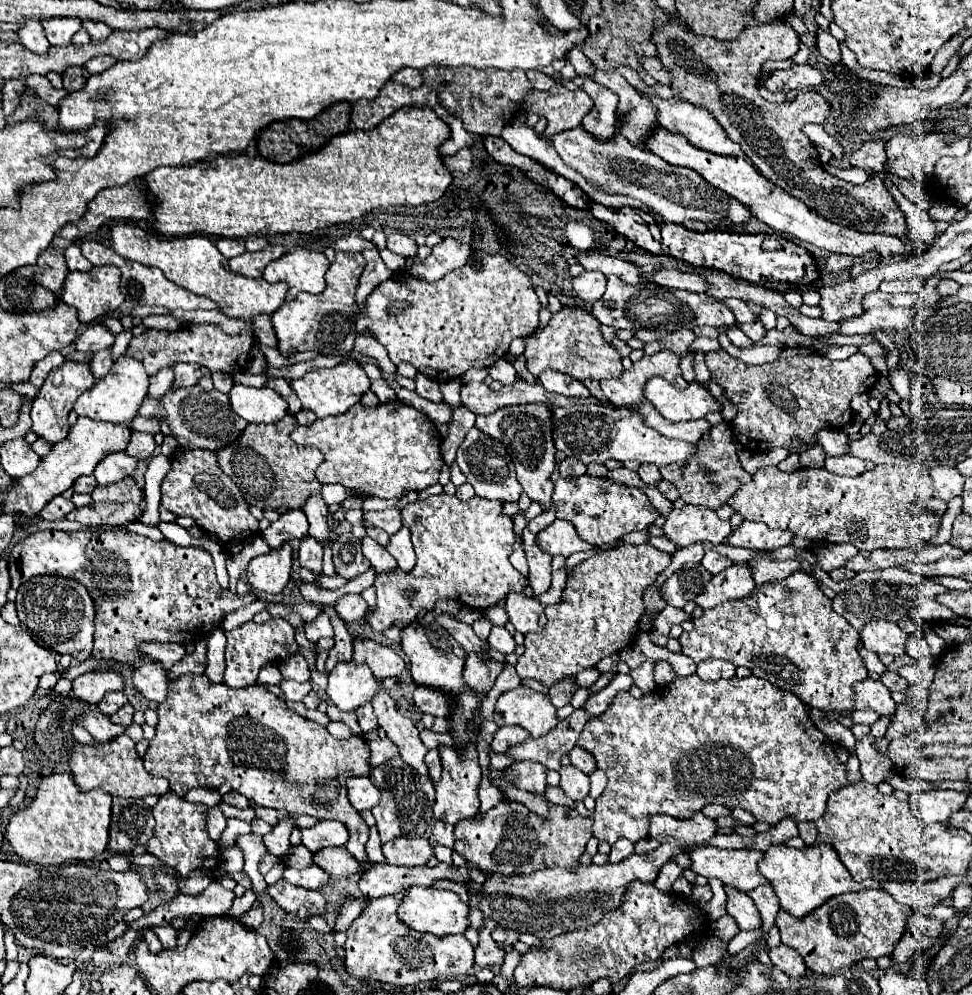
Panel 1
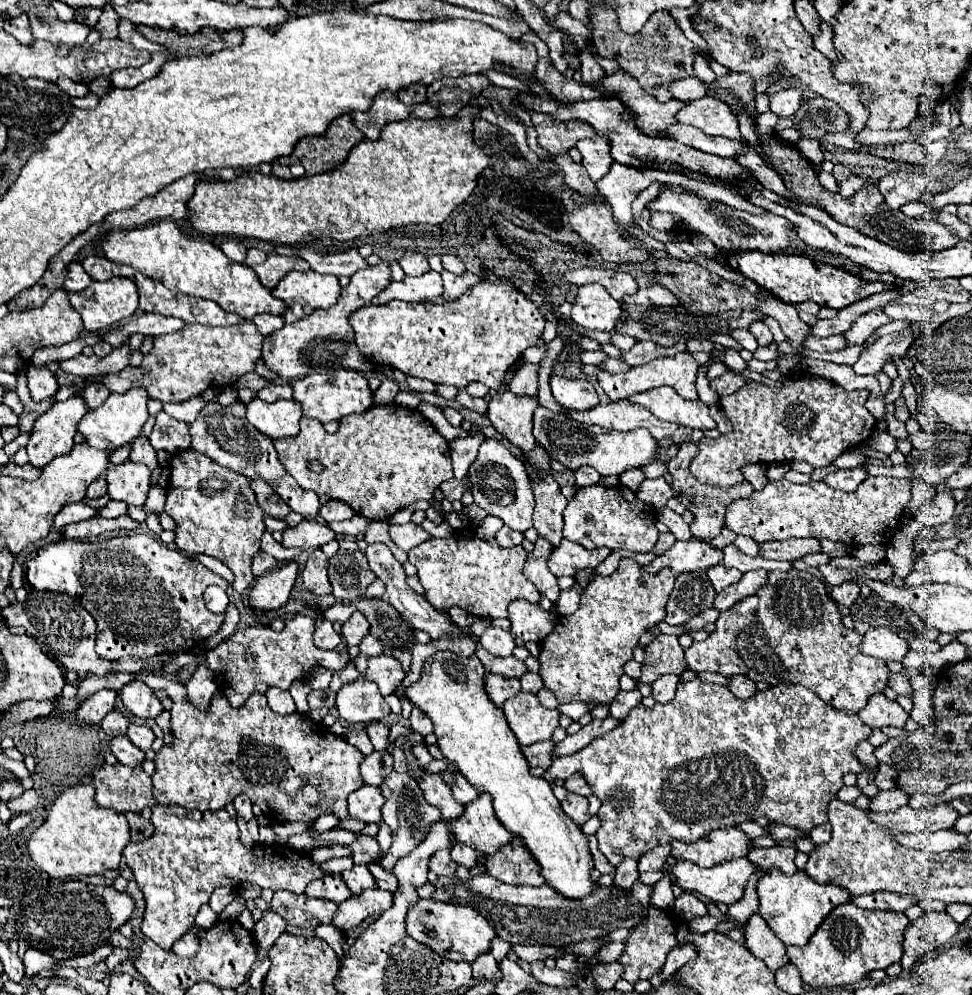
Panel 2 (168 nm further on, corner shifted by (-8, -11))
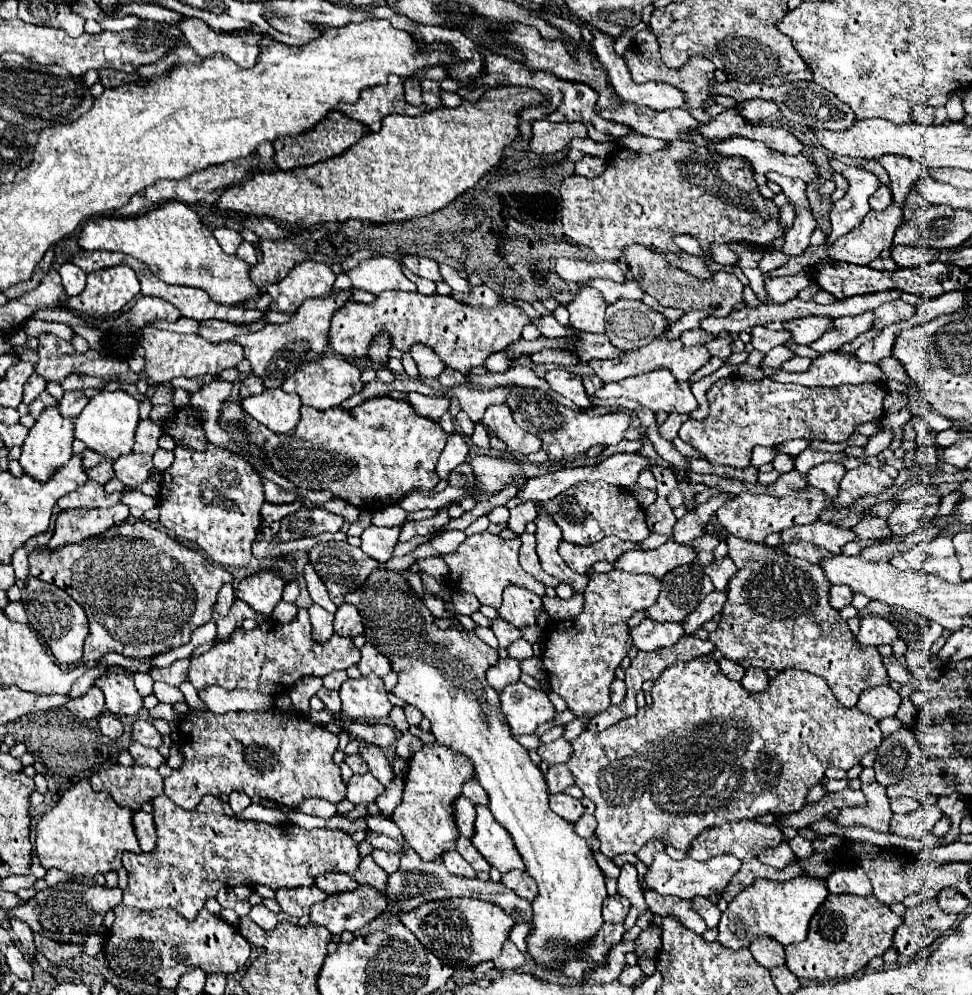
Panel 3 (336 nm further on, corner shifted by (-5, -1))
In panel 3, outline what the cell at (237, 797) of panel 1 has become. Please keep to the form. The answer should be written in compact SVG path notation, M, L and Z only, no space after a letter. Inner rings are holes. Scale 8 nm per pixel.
M232 792L230 794L230 806L232 806L232 810L236 812L236 814L240 814L246 806L250 806L252 804L252 800L244 794L244 792Z

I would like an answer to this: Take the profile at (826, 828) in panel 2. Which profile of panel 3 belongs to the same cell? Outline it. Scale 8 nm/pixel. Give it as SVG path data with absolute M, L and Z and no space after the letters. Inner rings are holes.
M880 782L872 784L862 784L862 792L866 794L868 804L862 808L846 808L840 810L836 816L834 824L836 826L852 826L852 824L862 824L874 832L890 834L890 818L892 811L890 801L886 796L886 788Z

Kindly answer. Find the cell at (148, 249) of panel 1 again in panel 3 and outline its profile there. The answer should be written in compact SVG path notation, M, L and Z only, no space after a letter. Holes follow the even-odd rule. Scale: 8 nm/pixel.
M176 200L134 218L90 218L82 230L80 246L84 250L110 250L130 254L146 264L152 274L166 284L202 288L218 304L232 306L262 296L262 288L256 286L248 276L250 266L244 260L220 250L214 234L200 222L198 214Z

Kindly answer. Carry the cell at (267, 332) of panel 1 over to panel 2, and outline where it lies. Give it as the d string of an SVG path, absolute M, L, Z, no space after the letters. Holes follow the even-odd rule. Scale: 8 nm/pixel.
M259 314L259 316L253 316L251 320L257 330L263 334L263 336L269 336L273 330L279 330L285 322L281 316L273 316L273 314Z

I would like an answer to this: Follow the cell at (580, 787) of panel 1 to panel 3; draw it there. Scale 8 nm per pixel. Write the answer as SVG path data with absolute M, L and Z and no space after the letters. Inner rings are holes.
M554 794L550 798L550 806L558 816L566 818L568 822L578 822L578 818L584 814L584 808L582 808L580 800L576 800L568 794Z

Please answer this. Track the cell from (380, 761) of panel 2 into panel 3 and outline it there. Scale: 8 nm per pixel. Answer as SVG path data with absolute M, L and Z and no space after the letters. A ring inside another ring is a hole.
M360 754L346 756L344 762L346 762L346 764L352 768L352 772L356 772L356 774L366 774L366 772L368 772L368 764L366 764L366 760L364 760Z

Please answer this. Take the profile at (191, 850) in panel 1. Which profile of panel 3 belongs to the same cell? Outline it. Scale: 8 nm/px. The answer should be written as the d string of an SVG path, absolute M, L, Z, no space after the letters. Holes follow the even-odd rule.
M158 796L152 800L152 814L156 822L156 848L152 852L124 852L122 862L128 870L128 888L124 890L124 904L140 910L172 908L186 920L196 918L206 898L216 896L220 888L246 884L266 884L272 890L292 888L292 886L312 886L316 874L322 872L346 872L352 874L360 862L358 844L342 830L304 830L294 824L272 826L254 820L236 820L224 814L222 800L216 796L204 796L194 810L184 810L176 806L168 796Z

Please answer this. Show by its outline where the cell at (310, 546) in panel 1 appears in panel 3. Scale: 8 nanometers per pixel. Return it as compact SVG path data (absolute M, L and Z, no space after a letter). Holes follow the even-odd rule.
M310 562L304 564L304 580L306 580L306 588L308 588L308 592L310 592L310 598L312 598L318 606L322 606L322 608L326 608L328 612L334 614L334 612L336 612L336 604L330 600L324 582L320 580L320 576L316 574L316 570L312 568Z

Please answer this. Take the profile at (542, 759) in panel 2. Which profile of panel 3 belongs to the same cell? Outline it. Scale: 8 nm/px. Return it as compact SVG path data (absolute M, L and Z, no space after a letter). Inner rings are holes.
M558 738L554 742L548 742L548 744L542 744L538 748L538 754L542 756L544 762L548 762L550 766L554 764L562 764L568 760L568 756L572 754L572 746L570 742L566 742L564 738Z

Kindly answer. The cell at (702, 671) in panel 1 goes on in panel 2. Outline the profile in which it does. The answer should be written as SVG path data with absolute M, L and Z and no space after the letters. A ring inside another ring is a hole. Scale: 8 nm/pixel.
M739 674L739 676L733 676L731 678L731 684L729 684L729 690L737 696L737 698L751 698L751 696L755 696L755 692L757 692L757 686L755 686L755 682L753 680L749 680L747 676L743 676L743 674Z

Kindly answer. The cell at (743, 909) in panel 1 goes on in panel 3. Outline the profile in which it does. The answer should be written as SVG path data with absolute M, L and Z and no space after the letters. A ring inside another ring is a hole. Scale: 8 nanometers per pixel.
M760 936L750 944L750 952L754 956L754 960L760 966L766 966L768 970L774 966L784 964L784 946L780 942L776 942L770 936Z

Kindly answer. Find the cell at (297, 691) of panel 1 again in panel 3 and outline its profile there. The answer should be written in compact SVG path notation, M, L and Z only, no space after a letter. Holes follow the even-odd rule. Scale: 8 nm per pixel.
M320 688L316 696L324 702L324 706L326 706L328 710L332 710L332 712L338 712L338 710L340 710L340 698L338 698L338 692L336 692L336 690Z

